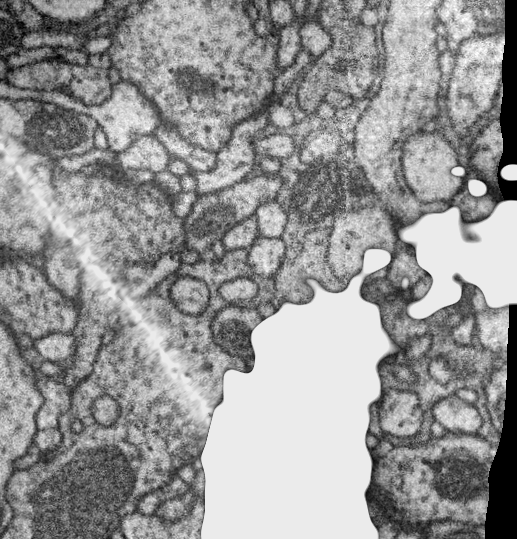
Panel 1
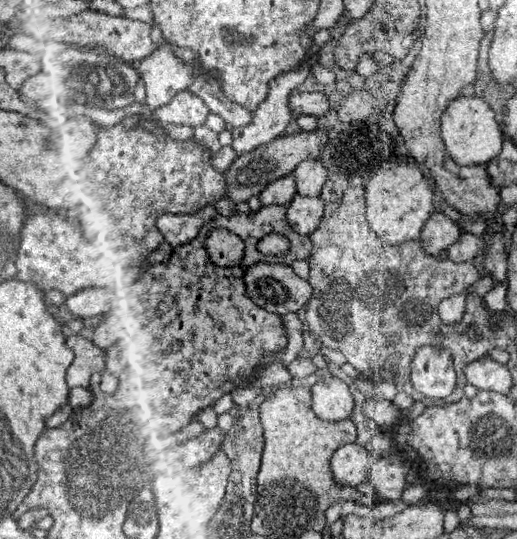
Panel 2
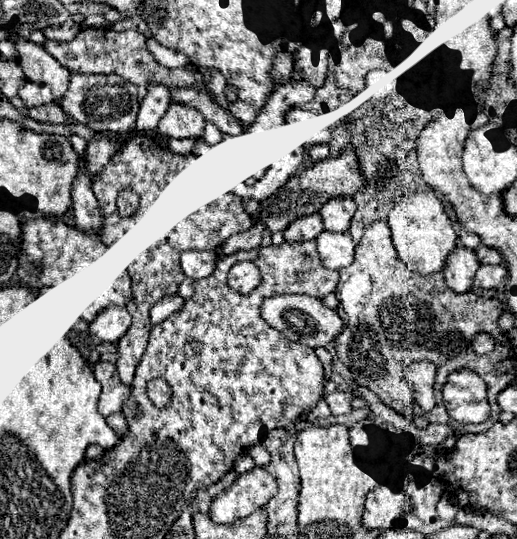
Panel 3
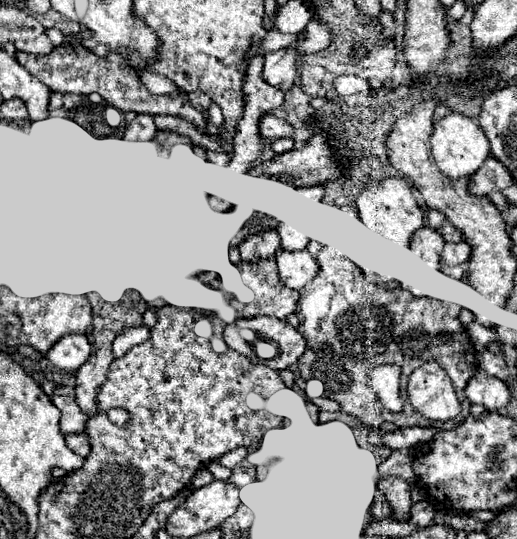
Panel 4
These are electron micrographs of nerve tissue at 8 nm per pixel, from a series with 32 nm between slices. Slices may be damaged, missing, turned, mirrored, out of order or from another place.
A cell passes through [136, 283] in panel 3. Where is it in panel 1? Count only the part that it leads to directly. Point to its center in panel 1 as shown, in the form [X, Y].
[100, 223]

